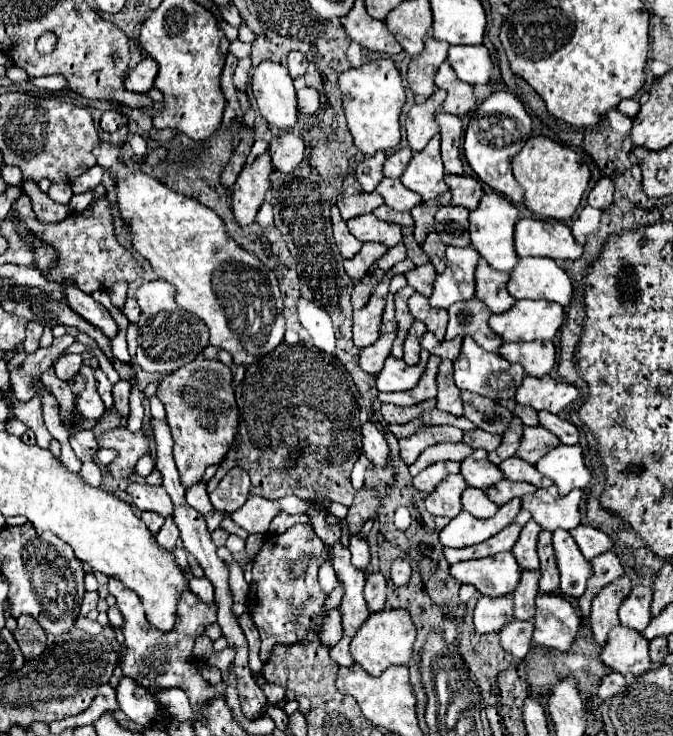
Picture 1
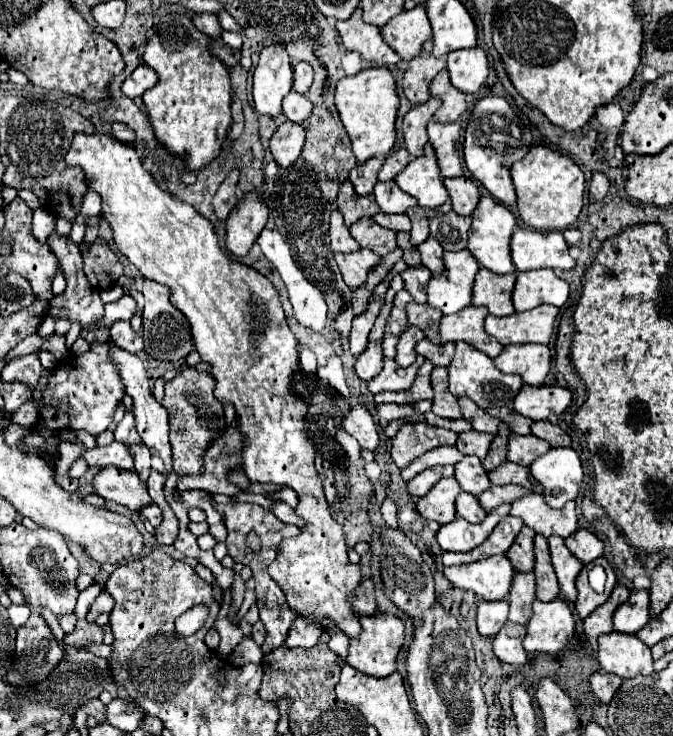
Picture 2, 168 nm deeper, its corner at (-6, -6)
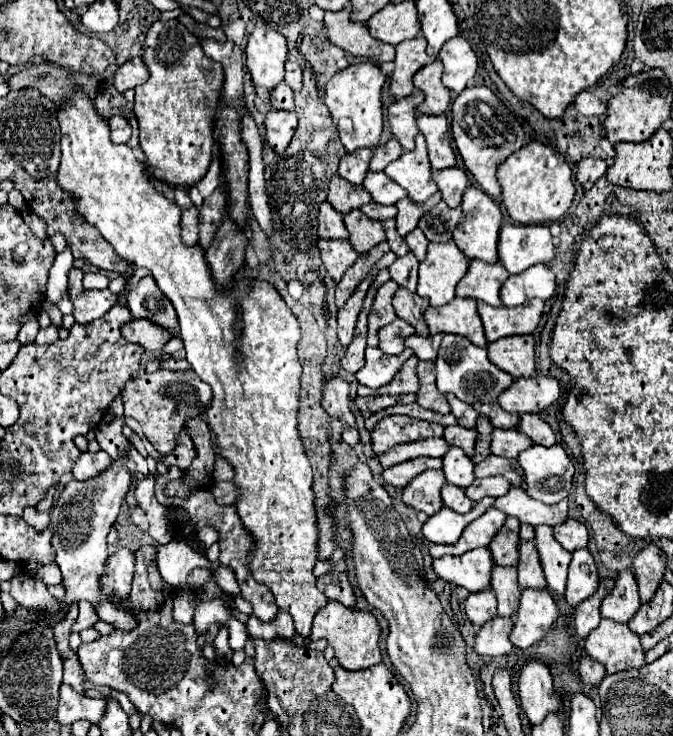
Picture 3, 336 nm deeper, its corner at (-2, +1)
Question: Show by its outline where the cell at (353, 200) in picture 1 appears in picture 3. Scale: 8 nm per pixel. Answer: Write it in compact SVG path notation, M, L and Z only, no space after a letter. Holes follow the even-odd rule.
M333 176L329 182L327 202L341 214L347 214L353 208L361 208L371 202L371 194L363 190L363 186L349 184L341 176Z

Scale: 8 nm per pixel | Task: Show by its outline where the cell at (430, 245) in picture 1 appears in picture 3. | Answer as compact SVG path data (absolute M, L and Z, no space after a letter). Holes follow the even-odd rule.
M415 228L411 234L405 236L405 240L407 240L411 252L417 256L417 260L423 262L425 260L425 252L427 252L427 244L429 244L429 240L425 238L425 234L419 228Z

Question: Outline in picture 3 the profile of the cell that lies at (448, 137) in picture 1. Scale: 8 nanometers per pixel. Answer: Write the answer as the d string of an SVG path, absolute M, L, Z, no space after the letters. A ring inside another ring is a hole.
M417 116L417 126L427 138L427 148L429 148L429 160L433 170L443 170L443 168L453 168L457 158L451 148L451 134L447 126L447 116Z

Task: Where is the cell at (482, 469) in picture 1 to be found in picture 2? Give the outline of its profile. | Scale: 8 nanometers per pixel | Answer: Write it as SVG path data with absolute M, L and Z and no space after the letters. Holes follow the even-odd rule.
M467 455L461 463L455 465L455 479L463 491L475 497L491 487L491 481L487 479L487 471L483 469L481 459L475 459L475 455Z

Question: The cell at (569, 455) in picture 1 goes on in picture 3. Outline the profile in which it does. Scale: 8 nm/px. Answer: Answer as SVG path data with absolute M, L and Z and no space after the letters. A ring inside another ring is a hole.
M561 444L531 446L519 454L519 464L527 482L527 494L545 504L561 502L569 496L573 480L573 462Z

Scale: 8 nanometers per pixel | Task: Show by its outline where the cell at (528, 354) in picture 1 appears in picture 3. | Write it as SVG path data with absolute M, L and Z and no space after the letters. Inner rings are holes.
M511 336L499 338L487 346L489 360L513 378L529 378L535 370L535 338Z

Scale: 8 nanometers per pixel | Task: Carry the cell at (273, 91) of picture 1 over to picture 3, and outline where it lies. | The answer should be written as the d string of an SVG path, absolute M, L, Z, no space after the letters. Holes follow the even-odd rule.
M257 28L249 36L245 48L245 60L253 86L273 90L275 84L281 84L285 74L283 70L285 58L287 58L287 44L283 34L269 28Z

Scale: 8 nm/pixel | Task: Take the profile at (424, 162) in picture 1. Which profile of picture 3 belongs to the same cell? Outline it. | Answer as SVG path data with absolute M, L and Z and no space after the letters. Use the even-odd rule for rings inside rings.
M419 134L415 144L415 150L403 152L401 158L385 168L385 174L403 186L413 202L425 202L431 194L437 192L437 184L433 182L433 170L427 158L425 136Z

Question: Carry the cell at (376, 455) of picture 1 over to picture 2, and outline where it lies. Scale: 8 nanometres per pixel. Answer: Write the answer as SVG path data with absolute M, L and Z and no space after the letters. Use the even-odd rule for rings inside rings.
M357 403L355 407L351 407L351 411L347 413L347 419L343 419L343 429L349 435L353 435L363 449L375 451L379 447L377 427L373 423L371 413L365 409L365 405Z

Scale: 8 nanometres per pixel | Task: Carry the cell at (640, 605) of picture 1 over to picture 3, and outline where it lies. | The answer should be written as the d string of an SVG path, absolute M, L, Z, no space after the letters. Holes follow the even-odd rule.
M625 570L619 574L611 594L603 600L601 616L613 622L627 624L639 608L641 602L639 602L639 588L637 588L635 574L631 570Z

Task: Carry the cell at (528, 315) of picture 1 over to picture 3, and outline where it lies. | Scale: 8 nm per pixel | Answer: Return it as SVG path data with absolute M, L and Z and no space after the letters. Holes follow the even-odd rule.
M539 298L527 300L521 306L507 308L507 306L487 306L483 302L477 302L479 316L485 326L485 336L489 342L495 342L503 336L515 336L515 334L533 334L541 322L545 302Z

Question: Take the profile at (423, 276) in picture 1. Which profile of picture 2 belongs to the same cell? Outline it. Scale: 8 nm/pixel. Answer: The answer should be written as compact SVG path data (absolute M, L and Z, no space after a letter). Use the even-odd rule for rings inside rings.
M423 265L407 267L401 273L401 279L405 283L405 289L411 293L411 297L417 303L425 303L427 301L427 281L431 279L431 271L427 271L427 267L423 267Z

